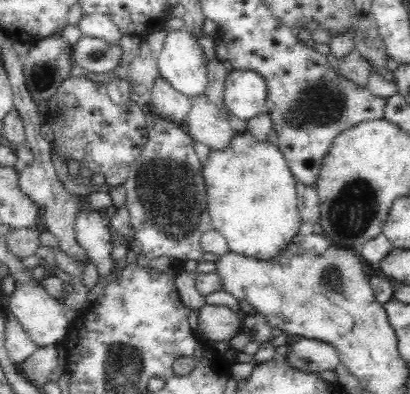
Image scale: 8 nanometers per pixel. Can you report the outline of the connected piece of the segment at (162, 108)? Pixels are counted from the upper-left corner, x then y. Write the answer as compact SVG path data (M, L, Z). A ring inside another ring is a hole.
M159 73L154 79L151 103L152 114L182 125L191 107L191 99L176 91Z

